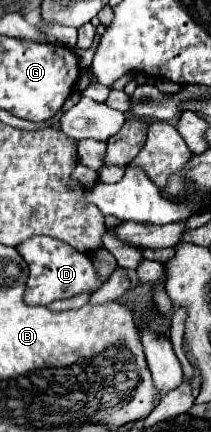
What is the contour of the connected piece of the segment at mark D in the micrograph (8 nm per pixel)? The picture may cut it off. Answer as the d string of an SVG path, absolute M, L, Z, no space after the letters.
M37 235L23 241L17 251L29 267L29 281L23 301L31 307L49 305L57 299L69 299L79 293L93 293L103 285L103 279L93 267L93 259L81 251L73 251L73 247L67 247L67 243L59 243L59 239Z

